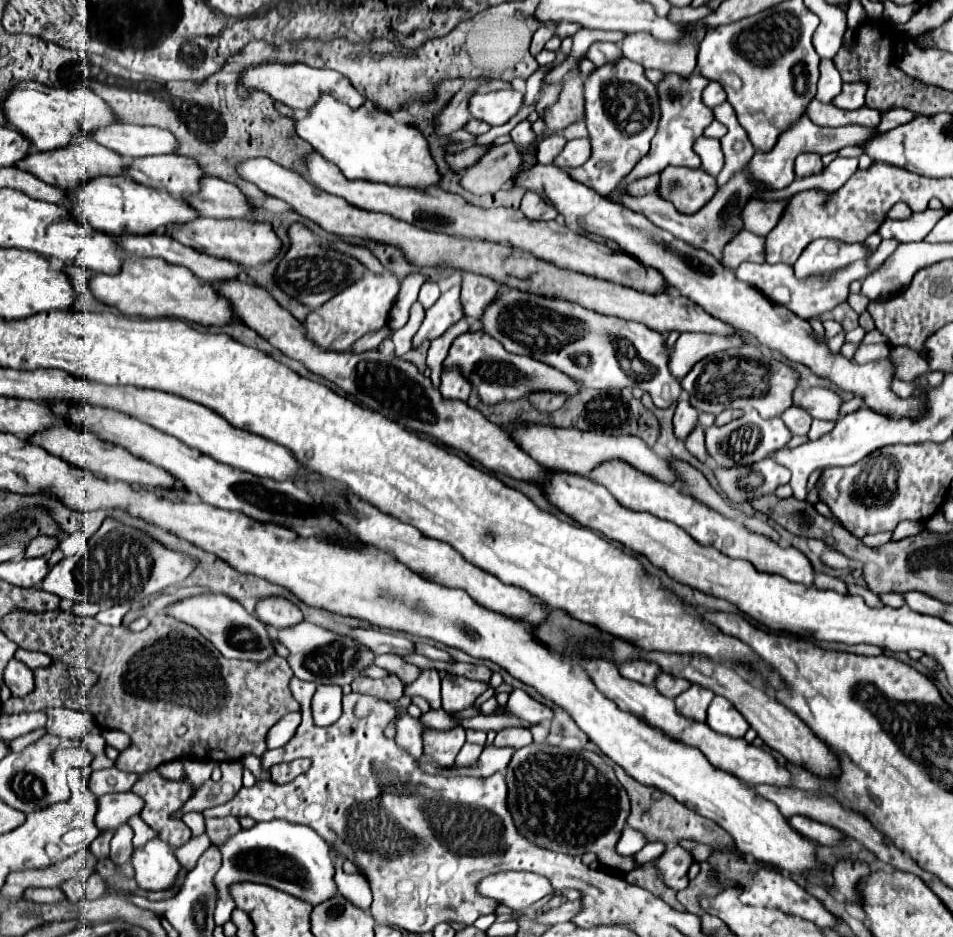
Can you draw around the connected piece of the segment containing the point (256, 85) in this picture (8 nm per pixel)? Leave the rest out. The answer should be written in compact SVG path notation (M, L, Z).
M264 63L264 65L256 65L256 67L248 67L242 73L240 79L240 87L238 87L238 95L246 97L250 91L264 91L268 95L272 95L274 101L282 101L284 105L292 107L292 109L312 109L312 105L316 105L316 101L320 99L320 95L332 95L338 101L344 101L350 107L360 107L366 103L366 99L354 89L354 85L340 73L330 71L330 69L314 69L302 63L296 65L282 65L282 63Z

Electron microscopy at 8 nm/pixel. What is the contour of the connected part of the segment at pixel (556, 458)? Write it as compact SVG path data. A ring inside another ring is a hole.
M524 425L524 429L518 429L516 433L510 433L510 439L528 455L538 461L544 467L558 469L558 471L568 471L568 473L578 473L578 475L588 475L596 465L608 459L622 459L636 469L674 485L676 475L672 473L668 461L660 455L656 455L642 439L632 437L632 435L600 435L600 433L588 433L588 431L578 431L578 429L556 429L552 425Z

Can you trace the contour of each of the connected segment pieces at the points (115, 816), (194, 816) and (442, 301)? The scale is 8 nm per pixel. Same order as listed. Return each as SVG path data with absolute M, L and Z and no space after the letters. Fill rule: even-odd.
M132 791L102 795L102 797L98 797L96 827L100 831L118 829L122 823L126 823L130 817L138 815L142 809L144 809L144 801Z
M198 811L186 813L186 815L184 815L184 823L190 827L192 835L200 835L200 833L206 831L206 827L204 827L204 815L198 813Z
M454 285L450 291L442 293L440 299L426 311L424 323L416 333L412 345L420 345L424 339L440 337L450 325L464 317L462 303L460 303L460 285Z

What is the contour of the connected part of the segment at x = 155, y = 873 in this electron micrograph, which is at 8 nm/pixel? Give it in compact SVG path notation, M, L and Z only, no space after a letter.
M154 839L154 841L146 843L144 847L136 849L134 855L132 855L132 865L134 865L134 871L136 871L134 879L136 879L138 887L144 889L144 891L170 889L176 883L176 873L180 873L180 863L174 857L174 849L160 839Z

